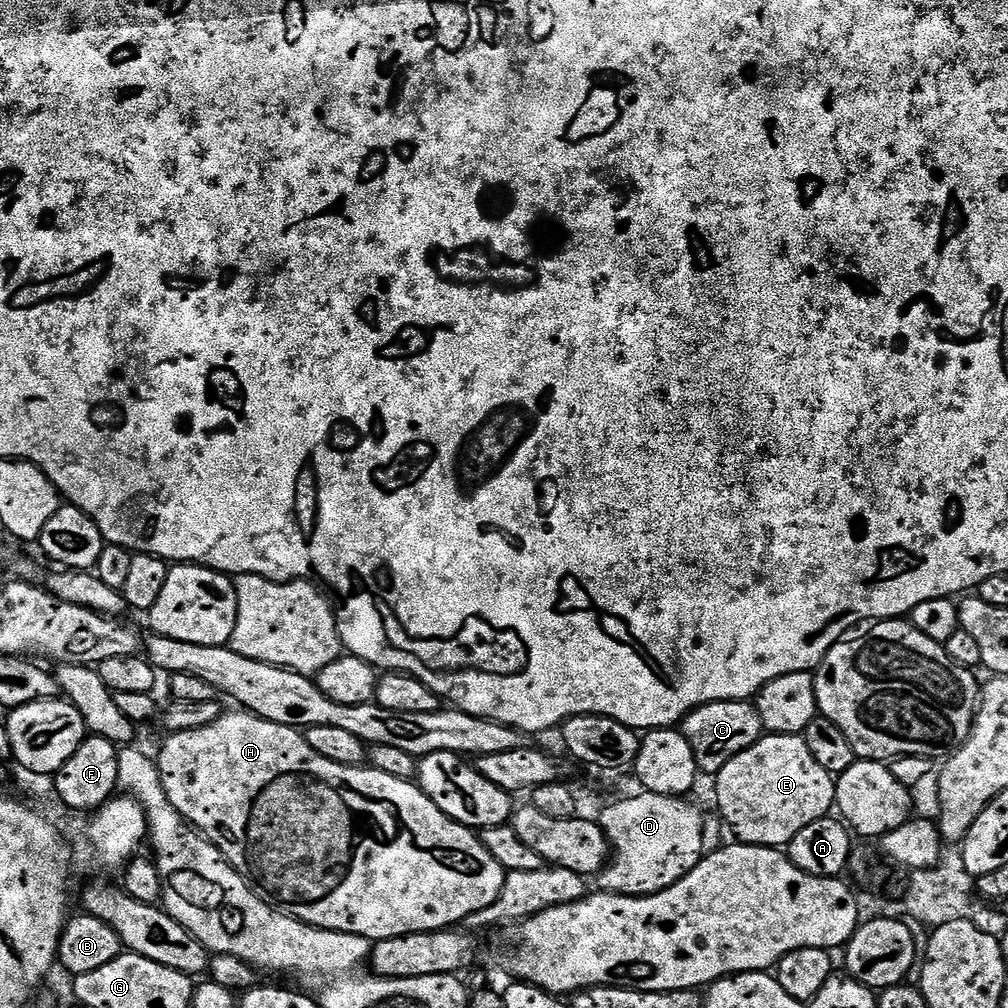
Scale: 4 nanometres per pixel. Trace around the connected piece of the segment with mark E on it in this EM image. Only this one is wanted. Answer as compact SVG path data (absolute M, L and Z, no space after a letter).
M765 734L758 743L750 746L750 750L742 750L738 758L730 758L722 770L715 773L716 804L724 815L726 823L732 827L737 841L742 844L753 844L759 848L783 849L798 834L798 830L806 830L810 822L818 822L833 811L836 803L836 781L833 773L822 770L810 754L810 746L806 746L803 735L773 736Z

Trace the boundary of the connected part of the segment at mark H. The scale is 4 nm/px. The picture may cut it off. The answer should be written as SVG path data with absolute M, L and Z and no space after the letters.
M247 710L236 711L240 712L229 711L205 728L171 733L167 737L168 741L160 748L158 767L166 798L170 798L174 810L178 810L180 816L204 839L212 843L245 880L255 885L273 908L278 908L287 916L293 916L295 920L315 928L364 936L368 941L375 942L409 936L415 932L451 929L464 921L468 915L489 907L498 898L506 873L502 866L498 866L498 862L494 862L494 854L486 850L486 846L473 829L457 820L451 820L442 810L438 810L432 799L413 781L390 778L390 774L382 774L382 770L371 766L356 767L331 761L312 749L297 729L275 724L261 716L253 716Z

